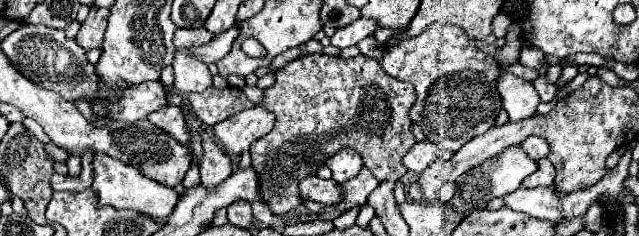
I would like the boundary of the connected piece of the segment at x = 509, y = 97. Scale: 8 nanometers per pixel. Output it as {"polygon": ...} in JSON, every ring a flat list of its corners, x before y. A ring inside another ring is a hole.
{"polygon":[[501,72,497,80,497,90,503,98,503,108,507,110,511,122,535,116,539,94,535,92,531,82,509,72]]}

